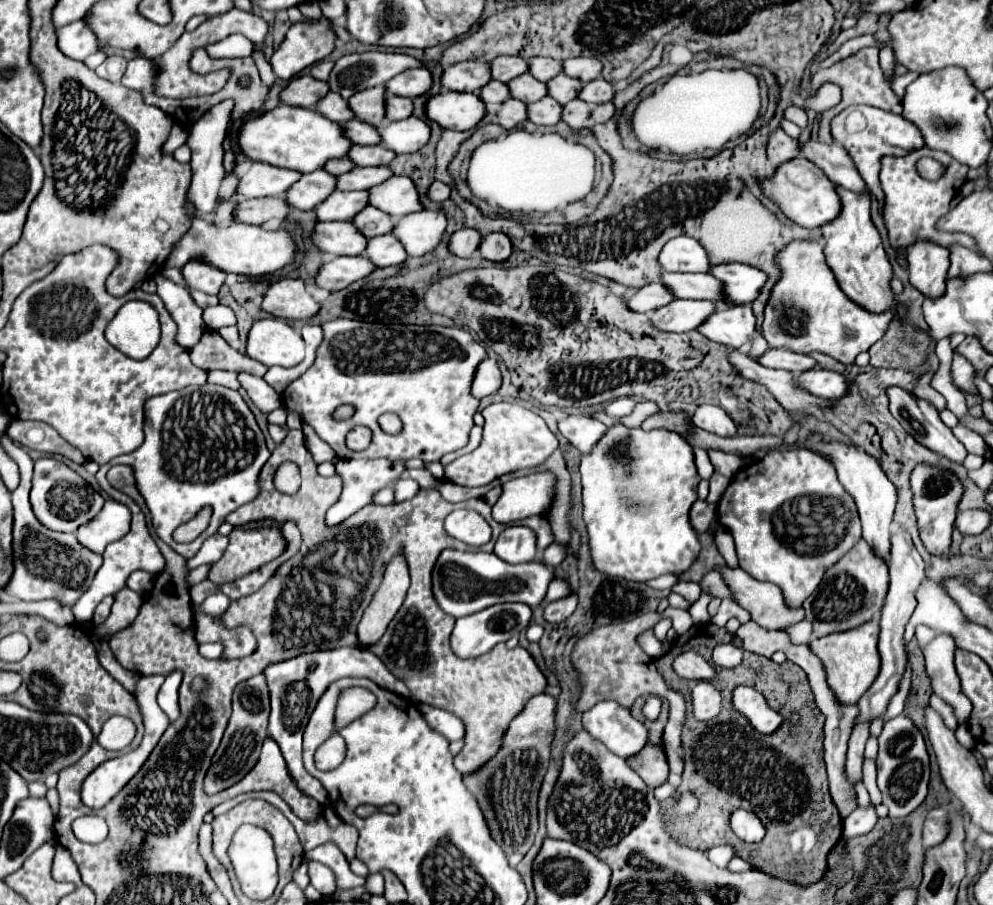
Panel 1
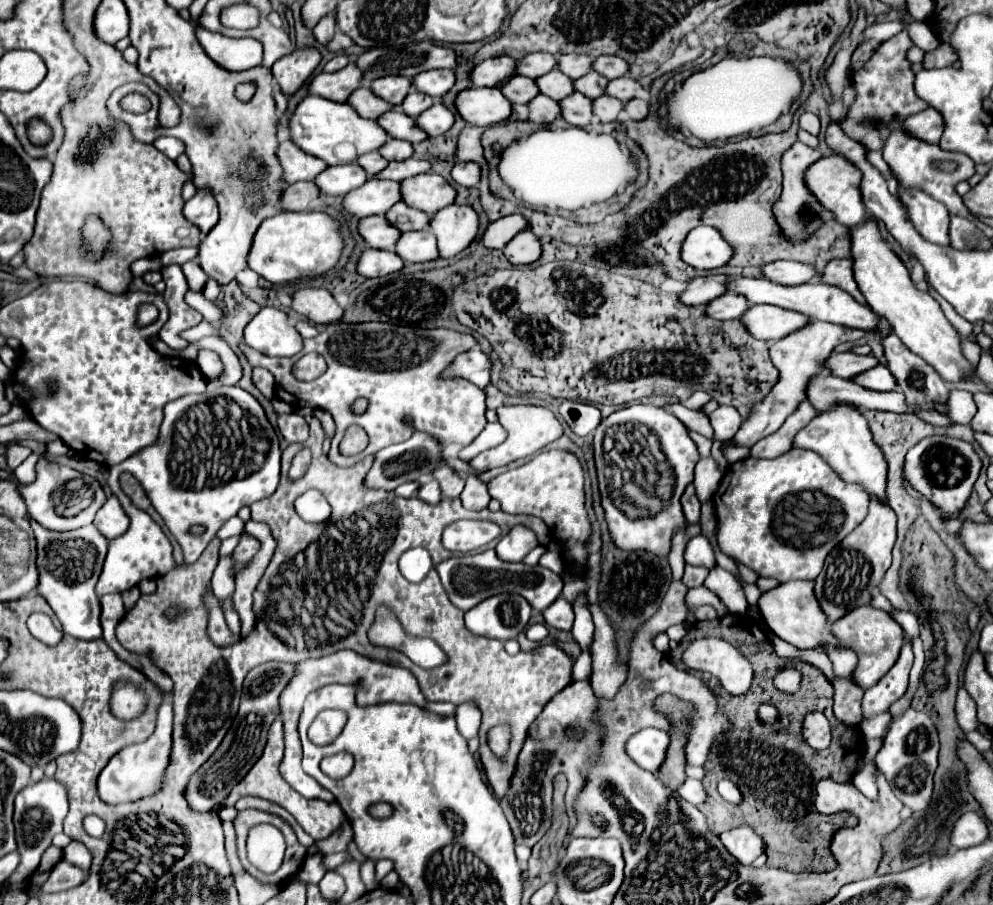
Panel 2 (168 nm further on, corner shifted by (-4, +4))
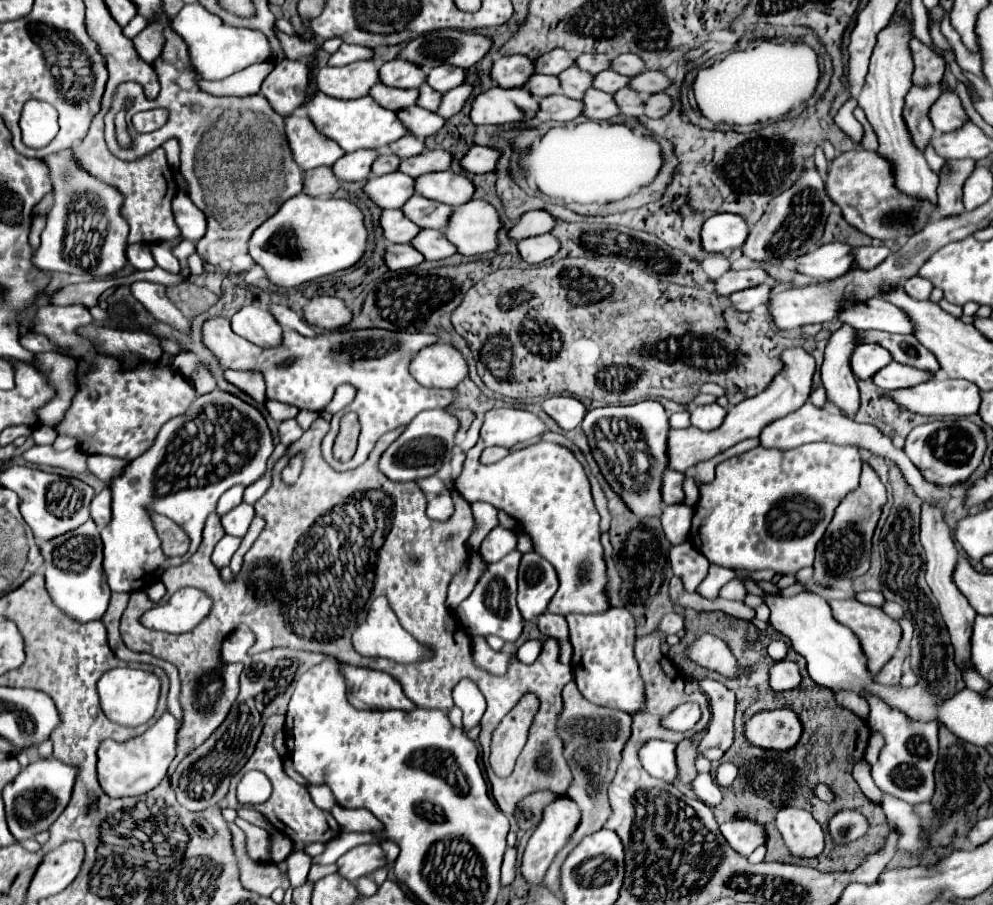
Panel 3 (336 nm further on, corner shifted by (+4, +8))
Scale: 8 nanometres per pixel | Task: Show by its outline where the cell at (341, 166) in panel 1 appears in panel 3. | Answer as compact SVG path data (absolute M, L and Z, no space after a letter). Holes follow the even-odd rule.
M382 151L376 161L372 163L372 175L386 175L386 173L392 173L398 169L398 163L400 159L394 155L394 153L388 153L388 151Z

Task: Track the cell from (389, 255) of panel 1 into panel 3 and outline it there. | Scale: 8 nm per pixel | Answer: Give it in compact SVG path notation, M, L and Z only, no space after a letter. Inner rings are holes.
M420 229L420 233L410 241L410 245L418 253L424 253L422 257L426 257L428 261L444 259L444 257L450 257L456 253L452 249L452 243L448 239L444 239L442 231L436 231L436 229Z

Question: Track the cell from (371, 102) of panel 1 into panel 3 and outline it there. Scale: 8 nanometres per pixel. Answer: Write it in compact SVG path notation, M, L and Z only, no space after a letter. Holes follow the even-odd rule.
M392 59L380 67L380 83L396 89L416 89L424 83L424 71L404 59Z

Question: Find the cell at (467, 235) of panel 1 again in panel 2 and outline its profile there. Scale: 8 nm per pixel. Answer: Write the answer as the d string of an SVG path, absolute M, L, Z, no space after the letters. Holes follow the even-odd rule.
M508 215L490 223L482 241L490 249L502 249L504 245L508 245L508 241L512 241L516 233L522 233L526 229L530 229L530 223L524 215Z

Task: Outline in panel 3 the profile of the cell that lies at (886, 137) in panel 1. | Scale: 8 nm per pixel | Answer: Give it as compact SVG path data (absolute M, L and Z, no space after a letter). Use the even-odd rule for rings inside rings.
M942 93L938 97L938 101L930 107L928 117L930 117L934 129L938 129L942 133L958 129L964 121L968 121L956 93Z

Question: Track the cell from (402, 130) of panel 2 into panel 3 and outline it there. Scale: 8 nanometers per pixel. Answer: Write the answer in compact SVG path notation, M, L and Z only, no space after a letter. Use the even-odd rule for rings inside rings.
M420 107L400 109L398 111L398 119L406 127L406 131L412 133L412 135L416 135L416 137L434 135L444 125L444 119L442 117L436 117L436 113L426 111L426 109L420 109Z

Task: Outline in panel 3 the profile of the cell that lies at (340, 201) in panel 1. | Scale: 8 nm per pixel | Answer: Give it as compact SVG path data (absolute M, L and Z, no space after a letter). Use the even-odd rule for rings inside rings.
M394 171L382 177L368 177L362 189L380 209L400 209L404 201L408 201L408 197L414 195L412 183L412 177Z

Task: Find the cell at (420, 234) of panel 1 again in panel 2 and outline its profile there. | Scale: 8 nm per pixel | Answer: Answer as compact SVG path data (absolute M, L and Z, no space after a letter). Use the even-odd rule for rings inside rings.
M448 205L430 221L430 231L436 233L440 255L450 259L462 253L478 235L480 217L470 205Z

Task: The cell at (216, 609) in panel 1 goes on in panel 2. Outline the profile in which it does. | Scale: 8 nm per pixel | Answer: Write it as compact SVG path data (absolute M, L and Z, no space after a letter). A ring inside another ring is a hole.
M232 555L220 557L212 577L212 591L220 601L226 597L232 597L234 593L234 567L236 567L236 561Z

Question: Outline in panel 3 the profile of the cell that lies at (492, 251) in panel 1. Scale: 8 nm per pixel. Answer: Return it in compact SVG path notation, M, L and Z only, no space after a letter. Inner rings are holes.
M550 233L516 241L516 247L518 247L520 257L522 257L526 263L542 263L542 261L554 257L556 251L560 249L558 239L552 237Z

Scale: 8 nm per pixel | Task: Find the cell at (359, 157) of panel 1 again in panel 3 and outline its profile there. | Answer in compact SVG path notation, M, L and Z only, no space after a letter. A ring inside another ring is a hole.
M406 135L406 137L400 137L398 141L390 143L388 151L392 151L394 155L398 155L400 159L414 157L414 155L418 155L418 153L424 151L424 139L414 137L414 135Z

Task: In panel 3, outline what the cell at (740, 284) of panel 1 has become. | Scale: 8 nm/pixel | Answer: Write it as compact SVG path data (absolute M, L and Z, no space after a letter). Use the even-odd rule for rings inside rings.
M830 243L820 245L816 251L796 257L794 263L798 273L814 277L816 281L832 281L842 277L850 269L852 257L848 245Z

